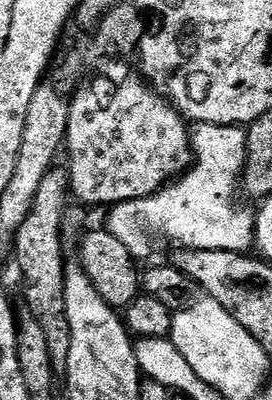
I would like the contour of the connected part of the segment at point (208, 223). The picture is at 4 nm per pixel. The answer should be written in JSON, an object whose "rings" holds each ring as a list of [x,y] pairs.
{"rings":[[[200,123],[193,131],[193,162],[186,171],[182,172],[174,181],[162,187],[157,194],[150,195],[148,199],[130,199],[127,203],[116,203],[110,208],[107,215],[106,230],[113,233],[127,249],[129,253],[135,256],[136,260],[143,261],[143,258],[151,251],[151,231],[160,231],[167,239],[172,239],[175,245],[183,249],[196,251],[197,249],[213,249],[214,251],[241,251],[244,253],[252,250],[255,242],[255,215],[247,212],[245,208],[238,207],[235,204],[235,190],[238,192],[241,187],[241,176],[243,168],[247,165],[247,131],[241,127],[215,127],[211,123]]]}

